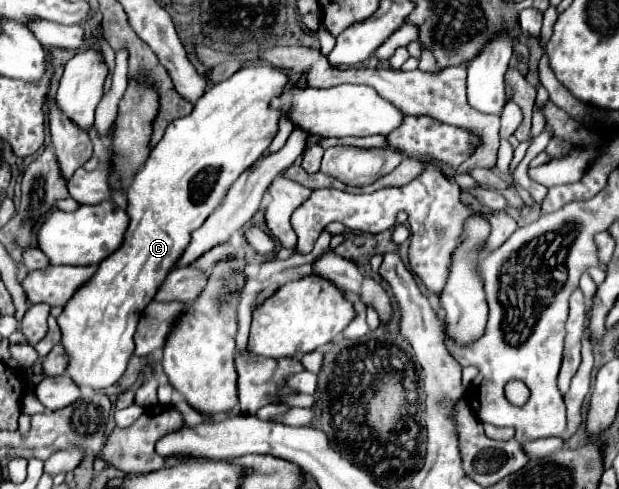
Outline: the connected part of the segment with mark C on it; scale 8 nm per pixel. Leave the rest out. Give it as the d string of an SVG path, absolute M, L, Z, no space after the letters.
M251 65L235 71L227 81L207 89L205 97L197 101L193 113L169 123L163 139L155 145L155 149L149 153L149 159L135 173L129 187L127 207L131 223L125 233L123 245L117 249L117 253L109 255L99 265L97 277L93 277L93 281L89 281L85 289L79 289L69 305L65 305L61 317L57 317L63 333L61 343L65 343L65 349L71 357L69 369L65 373L79 387L105 389L117 383L125 373L127 361L135 349L133 333L139 315L153 301L165 277L181 259L191 241L191 233L213 213L213 209L217 209L217 205L221 205L225 193L229 191L229 185L233 185L241 171L253 165L253 161L257 161L257 157L267 151L273 137L277 135L281 111L271 109L271 101L285 89L289 89L289 77L291 75L287 71L275 69L271 65Z

